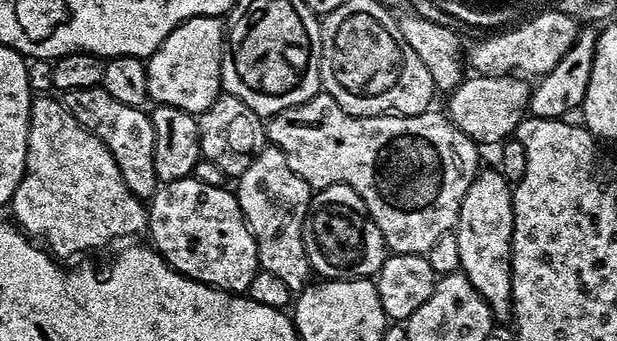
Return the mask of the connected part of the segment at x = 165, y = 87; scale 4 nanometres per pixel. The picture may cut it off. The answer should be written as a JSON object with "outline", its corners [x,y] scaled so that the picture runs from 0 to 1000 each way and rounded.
{"outline":[[[316,47],[295,67],[254,135],[253,150],[238,167],[240,290],[253,305],[293,317],[297,328],[323,334],[334,326],[352,282],[357,258],[357,161],[363,152],[363,82],[348,47]]]}

